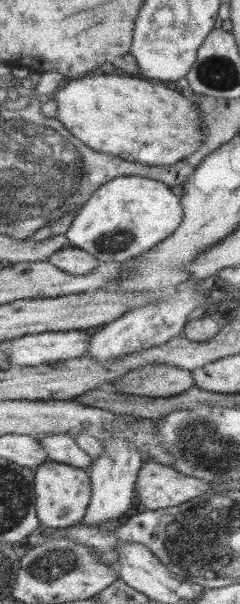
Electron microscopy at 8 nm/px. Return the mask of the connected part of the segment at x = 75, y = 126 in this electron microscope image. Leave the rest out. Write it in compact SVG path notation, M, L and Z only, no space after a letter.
M96 72L96 75L87 74L72 80L67 79L58 92L50 96L58 107L55 118L88 147L126 161L150 166L174 165L198 151L203 144L205 133L203 119L196 105L174 89L151 83L142 77L134 77L136 76L120 77L118 72L112 75Z

